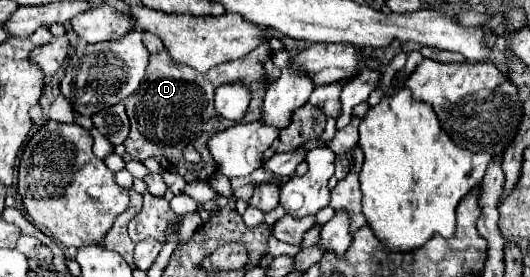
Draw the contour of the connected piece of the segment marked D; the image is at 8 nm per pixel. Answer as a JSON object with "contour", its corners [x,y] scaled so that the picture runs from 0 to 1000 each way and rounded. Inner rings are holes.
{"contour":[[[498,148],[491,170],[472,184],[464,206],[419,227],[389,264],[374,264],[362,242],[328,227],[313,184],[283,199],[275,278],[272,278],[264,321],[253,343],[238,350],[238,365],[234,365],[242,430],[249,451],[245,487],[234,509],[238,545],[257,581],[272,581],[279,567],[291,567],[309,610],[317,610],[321,625],[351,639],[351,653],[377,646],[377,625],[389,632],[385,610],[370,610],[370,596],[351,588],[343,567],[343,538],[351,516],[362,516],[377,487],[381,451],[404,422],[404,321],[419,300],[457,292],[475,329],[475,365],[472,365],[468,408],[460,422],[460,444],[487,437],[498,336],[502,336],[506,307],[513,300],[513,271],[509,271],[506,235],[509,235],[509,249],[525,249],[513,227],[513,177],[509,177],[506,148]],[[309,480],[313,480],[313,523],[309,523]]]}

